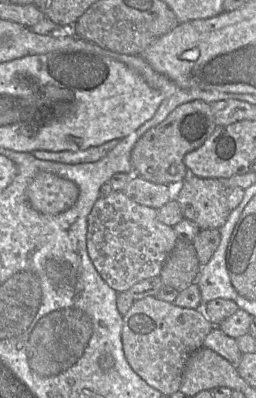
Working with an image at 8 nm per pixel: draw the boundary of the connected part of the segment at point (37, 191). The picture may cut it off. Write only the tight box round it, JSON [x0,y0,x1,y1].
[26,172,78,215]

